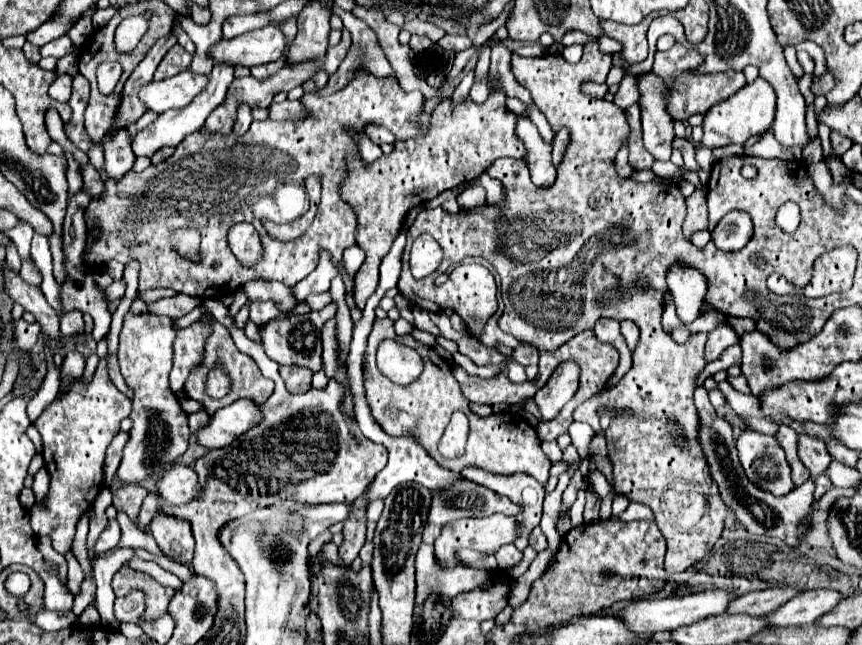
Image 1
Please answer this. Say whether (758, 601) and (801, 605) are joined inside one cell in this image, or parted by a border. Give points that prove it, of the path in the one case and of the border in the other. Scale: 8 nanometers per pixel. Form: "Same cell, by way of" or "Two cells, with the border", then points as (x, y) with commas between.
Two cells, with the border (762, 617), (768, 614), (768, 612), (773, 612), (778, 606), (784, 605), (784, 602), (796, 597), (796, 594), (800, 593)

